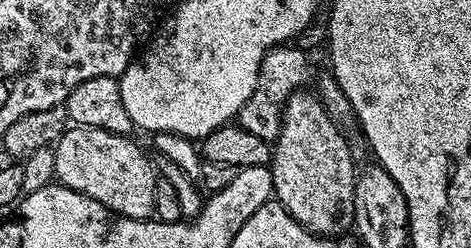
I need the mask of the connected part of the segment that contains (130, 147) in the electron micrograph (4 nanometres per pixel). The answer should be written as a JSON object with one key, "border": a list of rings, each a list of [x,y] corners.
{"border":[[[70,125],[52,147],[56,181],[75,192],[83,192],[83,196],[91,196],[91,200],[99,200],[99,204],[114,214],[148,219],[155,208],[159,175],[153,168],[150,155],[145,155],[133,140],[103,128]]]}

